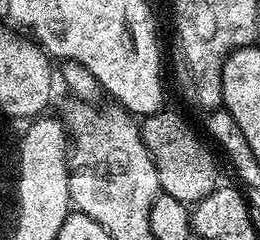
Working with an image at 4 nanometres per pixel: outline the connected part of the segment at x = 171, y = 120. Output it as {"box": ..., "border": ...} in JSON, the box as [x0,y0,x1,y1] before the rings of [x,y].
{"box":[142,110,219,206],"border":[[[160,110],[142,117],[143,145],[147,147],[153,158],[160,191],[183,204],[193,206],[206,198],[215,187],[218,187],[219,172],[215,169],[215,156],[203,145],[204,137],[202,135],[199,137],[187,125],[185,117],[167,111]]]}

